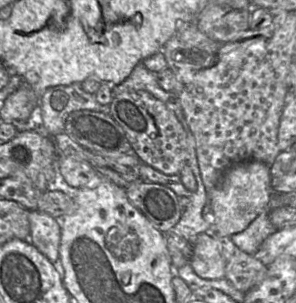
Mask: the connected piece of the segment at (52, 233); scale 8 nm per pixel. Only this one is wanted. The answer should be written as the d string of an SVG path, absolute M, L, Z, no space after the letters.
M29 211L30 243L53 264L59 264L61 229L59 221L41 211Z

